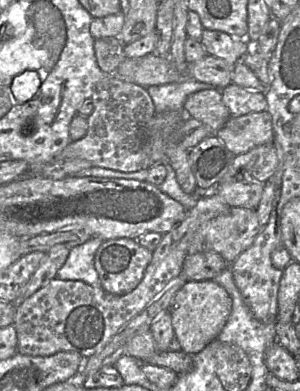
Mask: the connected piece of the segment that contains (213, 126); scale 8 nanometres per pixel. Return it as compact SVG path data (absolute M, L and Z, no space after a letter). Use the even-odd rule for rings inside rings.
M216 88L201 90L187 97L185 113L207 125L216 134L228 121L230 113L222 101L221 91Z

